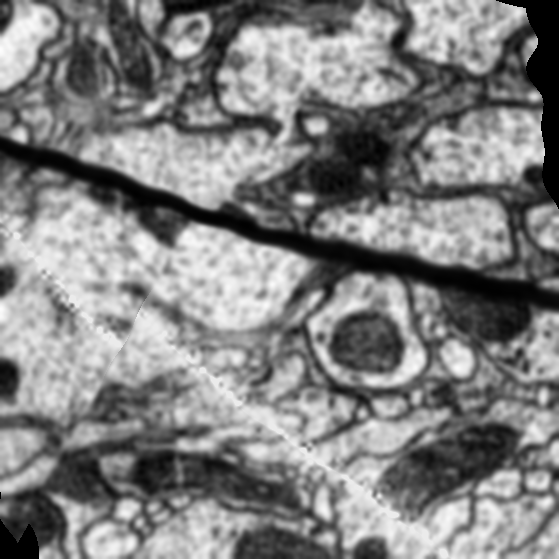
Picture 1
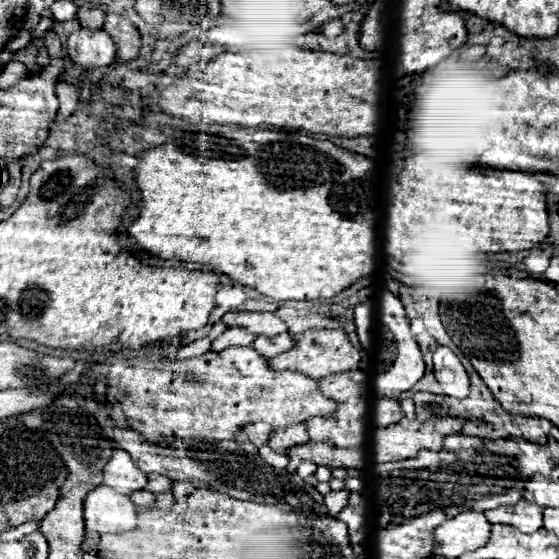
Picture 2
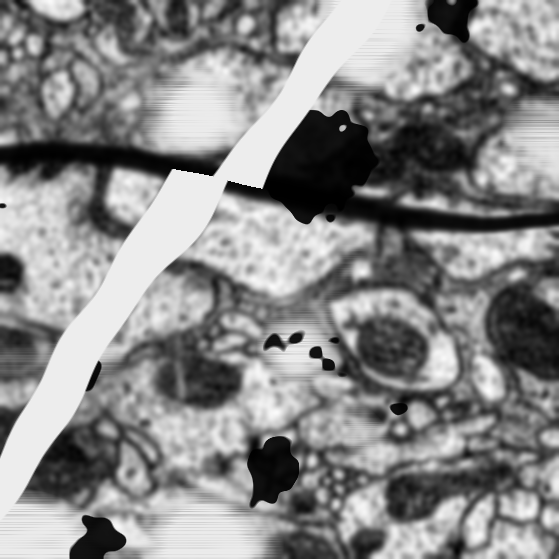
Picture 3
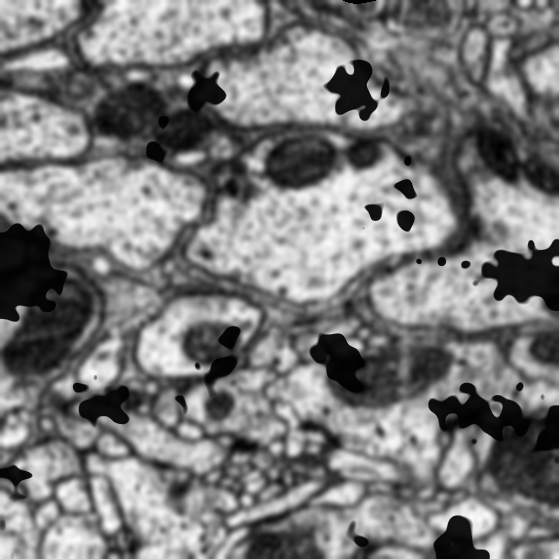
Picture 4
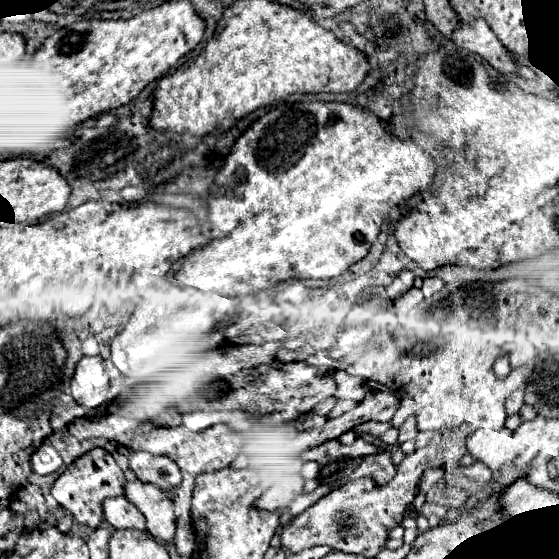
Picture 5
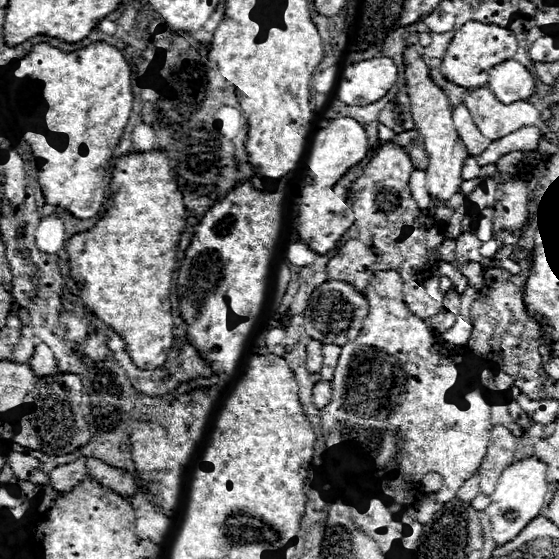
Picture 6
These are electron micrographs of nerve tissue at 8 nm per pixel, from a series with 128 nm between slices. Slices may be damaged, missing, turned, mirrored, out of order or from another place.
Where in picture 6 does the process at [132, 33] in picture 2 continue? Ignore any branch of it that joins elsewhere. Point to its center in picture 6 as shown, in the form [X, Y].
[123, 481]

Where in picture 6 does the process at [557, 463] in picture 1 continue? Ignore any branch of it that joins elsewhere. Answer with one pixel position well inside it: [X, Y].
[478, 47]

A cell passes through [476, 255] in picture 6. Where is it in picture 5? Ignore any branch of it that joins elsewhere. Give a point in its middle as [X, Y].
[376, 406]

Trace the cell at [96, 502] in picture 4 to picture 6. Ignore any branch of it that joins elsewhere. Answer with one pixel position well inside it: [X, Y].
[493, 118]

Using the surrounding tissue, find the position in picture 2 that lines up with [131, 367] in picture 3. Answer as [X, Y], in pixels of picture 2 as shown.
[123, 360]

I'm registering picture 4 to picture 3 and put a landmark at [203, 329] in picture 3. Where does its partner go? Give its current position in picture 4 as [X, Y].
[378, 330]

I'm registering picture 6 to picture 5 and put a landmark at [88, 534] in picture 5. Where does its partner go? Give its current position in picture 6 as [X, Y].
[524, 39]

